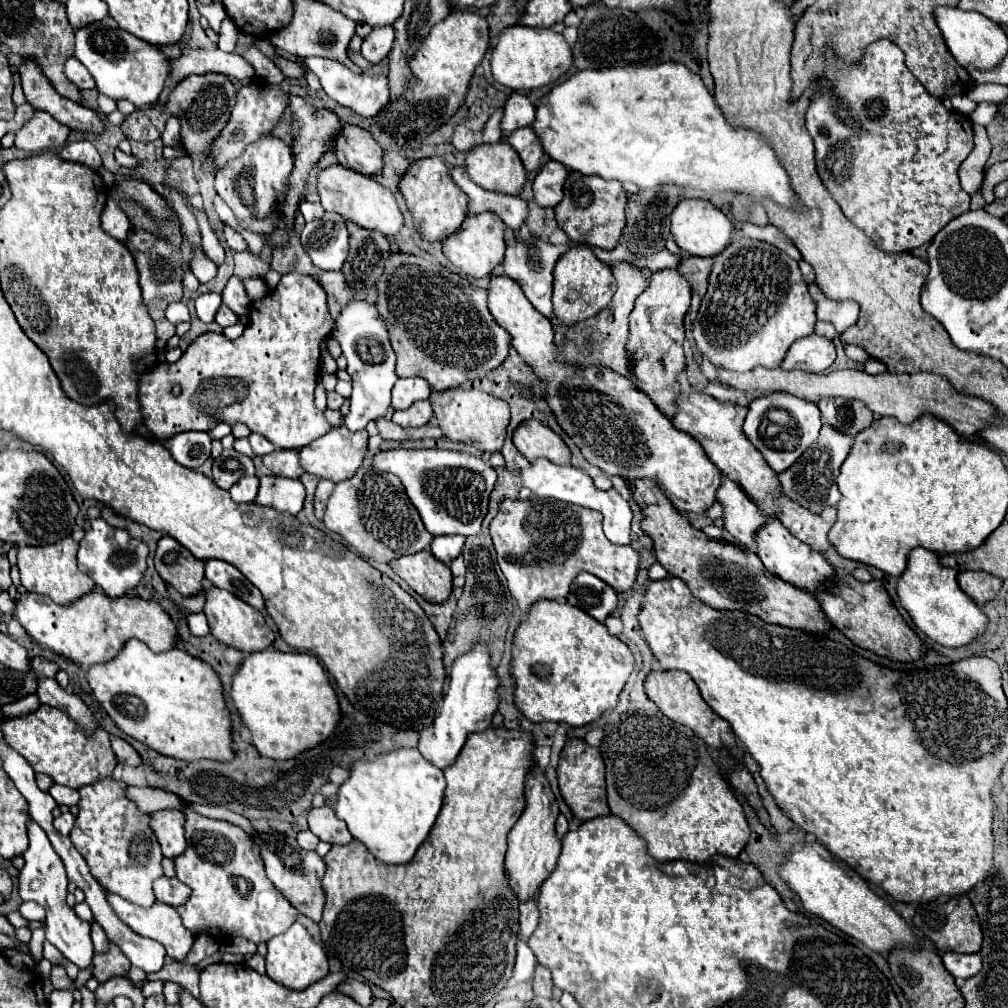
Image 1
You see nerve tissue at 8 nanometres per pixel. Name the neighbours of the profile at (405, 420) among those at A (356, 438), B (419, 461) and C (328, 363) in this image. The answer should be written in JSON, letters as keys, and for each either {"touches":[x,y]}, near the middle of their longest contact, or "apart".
{"A":"apart","B":"apart","C":"apart"}

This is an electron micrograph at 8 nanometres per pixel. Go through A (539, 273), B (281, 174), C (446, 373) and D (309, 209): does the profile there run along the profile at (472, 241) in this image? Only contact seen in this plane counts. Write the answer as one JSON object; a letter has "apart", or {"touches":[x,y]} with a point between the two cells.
{"A":{"touches":[506,245]},"B":"apart","C":{"touches":[462,273]},"D":"apart"}

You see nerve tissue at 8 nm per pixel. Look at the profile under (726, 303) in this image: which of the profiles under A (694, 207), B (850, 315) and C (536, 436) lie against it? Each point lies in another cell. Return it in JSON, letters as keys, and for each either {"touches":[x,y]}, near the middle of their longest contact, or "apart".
{"A":{"touches":[726,246]},"B":{"touches":[813,300]},"C":"apart"}

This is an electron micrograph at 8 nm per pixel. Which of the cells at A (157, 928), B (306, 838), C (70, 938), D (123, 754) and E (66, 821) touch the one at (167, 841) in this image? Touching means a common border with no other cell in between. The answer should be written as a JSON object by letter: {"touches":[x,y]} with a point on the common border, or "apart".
{"A":"apart","B":"apart","C":"apart","D":"apart","E":"apart"}

